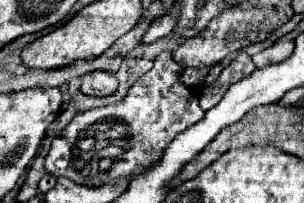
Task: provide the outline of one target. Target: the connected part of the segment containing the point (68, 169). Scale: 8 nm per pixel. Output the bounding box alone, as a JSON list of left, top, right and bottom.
[45,51,205,187]

